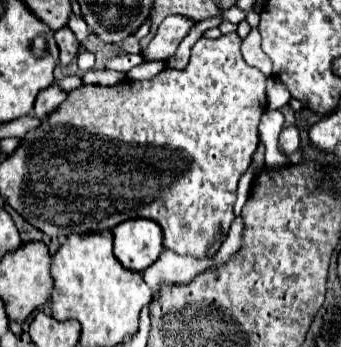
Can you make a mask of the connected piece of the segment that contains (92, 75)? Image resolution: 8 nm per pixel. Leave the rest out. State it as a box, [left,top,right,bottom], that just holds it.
[83,70,125,86]

